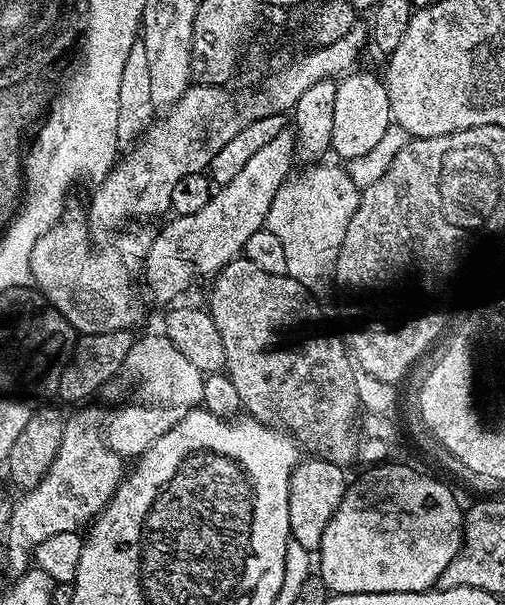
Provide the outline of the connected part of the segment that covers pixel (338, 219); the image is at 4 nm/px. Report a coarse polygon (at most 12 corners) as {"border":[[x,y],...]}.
{"border":[[338,163],[279,187],[265,225],[287,275],[332,279],[361,195]]}

